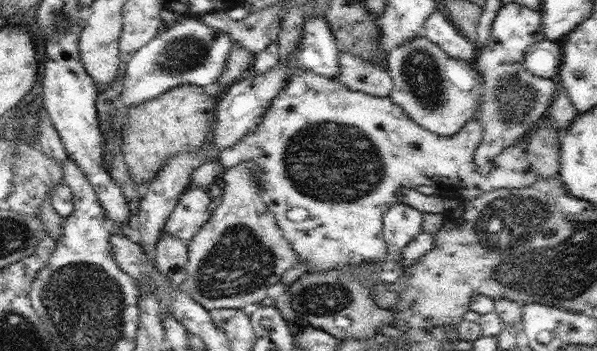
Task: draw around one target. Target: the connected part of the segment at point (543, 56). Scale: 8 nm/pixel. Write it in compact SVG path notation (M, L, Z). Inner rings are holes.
M544 39L525 50L524 66L538 78L557 79L562 53L562 45L559 42Z

